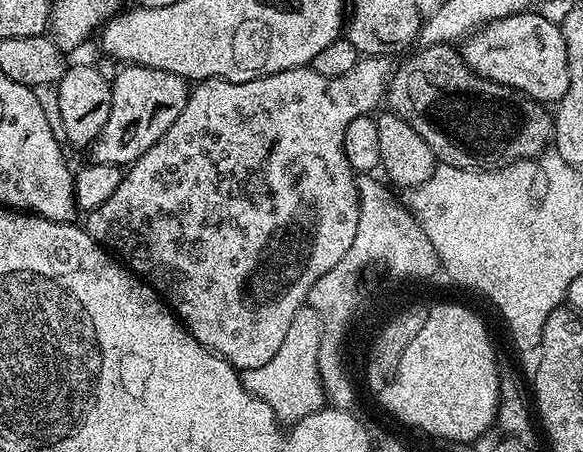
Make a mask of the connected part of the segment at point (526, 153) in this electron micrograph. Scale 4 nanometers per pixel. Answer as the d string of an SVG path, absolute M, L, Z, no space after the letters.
M452 44L426 45L418 50L418 53L410 52L404 58L406 61L394 68L384 100L387 102L388 112L399 115L399 119L411 123L411 127L419 131L419 137L431 147L440 164L482 171L502 169L504 165L516 161L540 158L546 152L548 145L545 144L554 140L554 114L550 110L548 113L545 110L548 108L542 102L518 89L479 76L471 67L467 67L460 52Z

